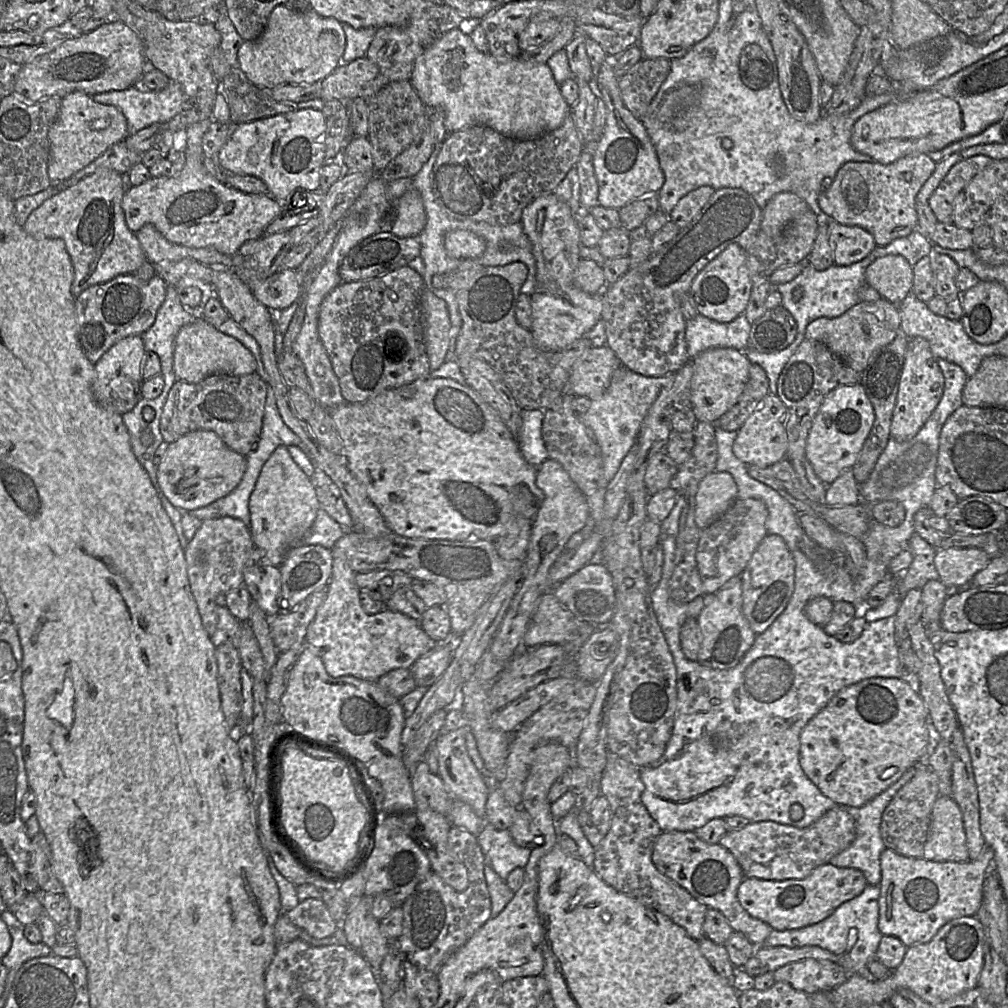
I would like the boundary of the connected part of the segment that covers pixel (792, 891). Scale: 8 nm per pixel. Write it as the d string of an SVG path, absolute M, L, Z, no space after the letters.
M826 863L803 879L777 881L745 877L737 889L737 898L750 916L765 922L773 930L783 931L800 929L826 919L841 904L860 895L867 885L862 871Z

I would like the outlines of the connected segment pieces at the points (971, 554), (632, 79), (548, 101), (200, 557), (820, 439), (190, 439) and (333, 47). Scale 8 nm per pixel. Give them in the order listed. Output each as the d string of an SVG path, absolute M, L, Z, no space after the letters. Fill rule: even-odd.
M981 548L938 549L934 565L940 581L948 588L948 596L968 588L975 574L984 569L990 557Z
M642 58L619 79L619 89L625 107L640 120L659 88L667 78L671 61L665 58Z
M454 28L443 34L415 60L410 83L428 109L442 109L448 133L472 125L490 127L516 140L532 140L559 128L571 113L552 71L545 63L536 63L520 55L512 59L497 59L479 51L465 28Z
M225 516L202 521L200 528L184 549L190 588L209 636L217 627L218 595L227 594L244 585L244 566L254 547L250 528L240 519Z
M859 384L839 386L824 398L816 414L806 441L805 457L814 473L830 485L845 470L852 470L874 423L874 409Z
M196 430L169 443L163 460L157 465L157 480L170 503L182 512L189 512L232 492L246 467L246 457L230 449L215 432Z
M278 5L272 10L263 33L241 45L238 67L249 81L263 89L283 84L314 84L321 82L342 63L345 43L342 24L337 19L320 16L311 7L296 11Z

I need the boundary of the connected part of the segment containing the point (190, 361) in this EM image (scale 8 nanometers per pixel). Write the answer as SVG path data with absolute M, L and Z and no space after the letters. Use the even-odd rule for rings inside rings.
M202 316L184 325L178 332L174 343L173 369L177 381L198 383L215 373L235 376L256 372L257 362L253 354L236 338L217 330Z

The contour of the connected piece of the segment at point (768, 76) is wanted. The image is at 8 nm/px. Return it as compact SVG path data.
M756 44L746 45L739 57L739 74L743 84L754 91L767 87L772 79L772 62Z

